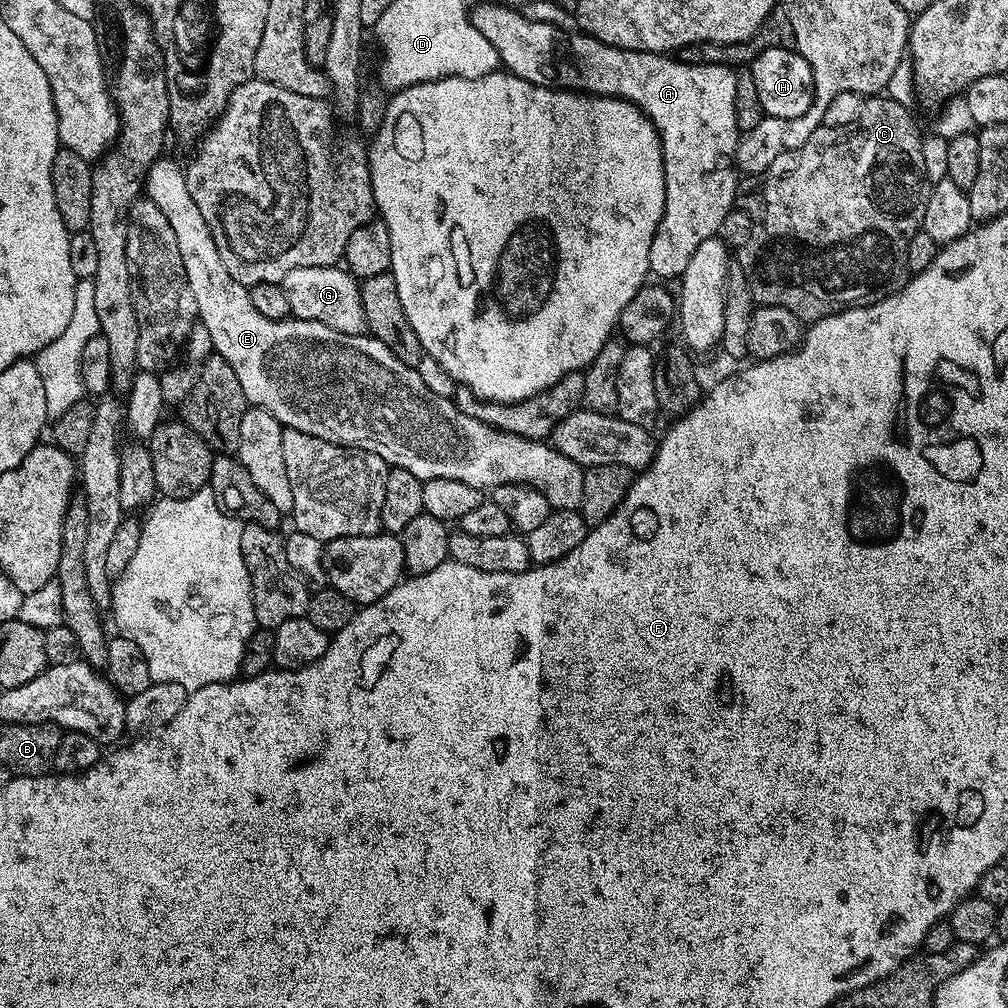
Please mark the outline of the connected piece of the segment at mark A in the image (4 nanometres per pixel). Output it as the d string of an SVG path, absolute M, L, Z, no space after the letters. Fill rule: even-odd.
M587 35L582 36L574 41L574 54L582 54L582 62L586 66L586 70L581 72L583 79L578 88L587 90L589 93L598 96L615 96L622 100L628 100L631 104L639 107L640 111L651 120L656 133L660 136L660 149L664 155L664 177L666 178L666 202L664 203L664 213L660 219L658 230L654 234L654 238L650 242L650 258L648 259L648 271L654 277L656 276L676 276L683 277L686 266L690 262L690 258L694 254L694 250L698 250L698 246L702 242L706 242L706 238L717 235L724 224L724 219L728 216L728 211L732 208L732 203L738 200L738 184L736 188L737 169L734 167L734 157L736 154L736 143L740 141L741 133L736 127L736 77L735 71L731 72L724 64L687 64L684 60L672 60L671 55L661 54L658 52L635 52L634 50L626 50L625 48L609 48L603 44L601 40L594 40Z

